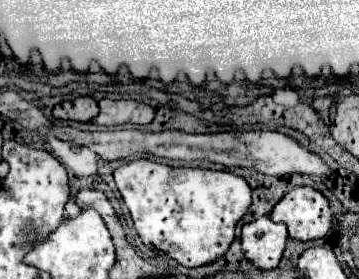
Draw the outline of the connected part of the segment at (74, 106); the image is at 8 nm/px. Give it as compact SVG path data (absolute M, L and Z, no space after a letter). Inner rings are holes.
M85 95L85 97L77 97L73 101L65 101L65 103L55 105L53 107L53 117L85 123L85 121L91 121L97 115L97 111L99 111L97 101L89 95Z

